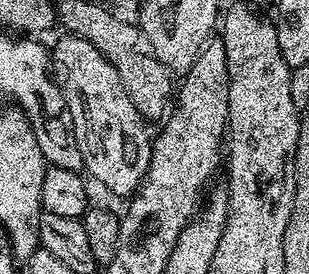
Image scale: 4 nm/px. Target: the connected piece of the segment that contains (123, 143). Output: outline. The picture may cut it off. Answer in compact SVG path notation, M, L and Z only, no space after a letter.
M63 37L56 42L55 49L50 49L49 64L73 118L83 168L92 181L104 184L113 195L130 198L139 191L149 170L153 136L147 133L148 121L138 112L117 70L97 46L83 37Z

